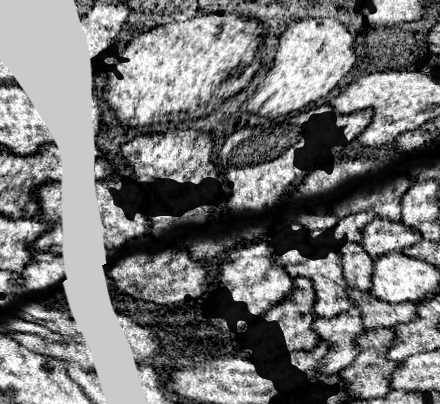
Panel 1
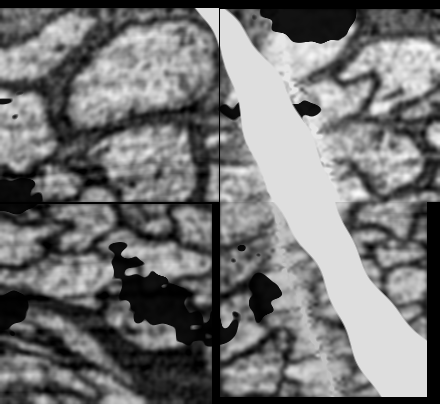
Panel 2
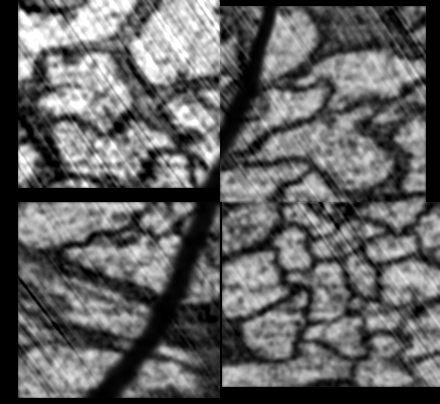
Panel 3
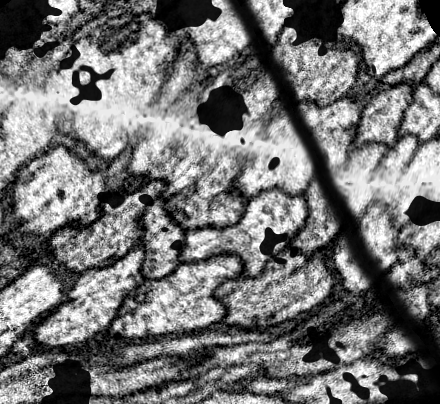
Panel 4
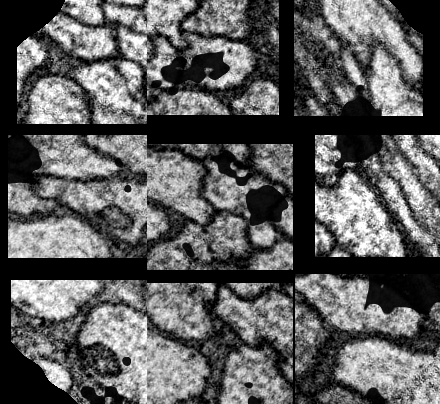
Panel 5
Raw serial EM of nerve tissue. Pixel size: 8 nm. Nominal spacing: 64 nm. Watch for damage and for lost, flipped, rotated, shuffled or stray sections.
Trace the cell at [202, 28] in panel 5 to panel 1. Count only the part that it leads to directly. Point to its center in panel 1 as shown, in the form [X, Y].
[292, 328]

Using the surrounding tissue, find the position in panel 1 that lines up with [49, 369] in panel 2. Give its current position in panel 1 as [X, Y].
[23, 327]

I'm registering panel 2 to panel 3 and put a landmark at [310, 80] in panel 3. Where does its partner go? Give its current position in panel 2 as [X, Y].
[361, 70]

